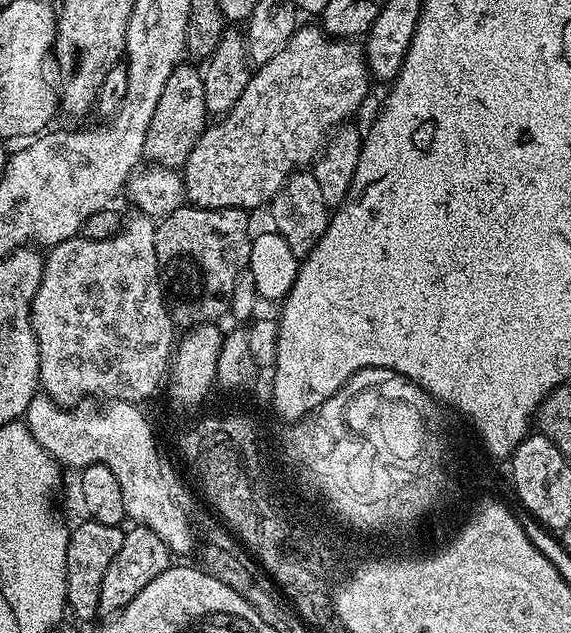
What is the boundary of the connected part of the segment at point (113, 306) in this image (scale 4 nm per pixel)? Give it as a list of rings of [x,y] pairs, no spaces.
[[[134,212],[131,218],[127,217],[123,221],[122,229],[108,240],[92,240],[85,236],[79,236],[49,247],[44,258],[44,272],[40,280],[40,288],[36,288],[36,296],[32,300],[30,319],[32,320],[32,328],[38,345],[38,355],[40,356],[40,376],[38,381],[41,389],[50,398],[53,398],[57,405],[73,408],[83,400],[89,399],[86,398],[89,394],[99,394],[102,397],[99,399],[102,400],[142,404],[145,403],[145,398],[152,397],[161,386],[163,389],[170,359],[176,349],[176,327],[170,318],[170,307],[166,304],[162,275],[158,273],[156,236],[154,235],[155,225],[155,219],[141,212]]]

